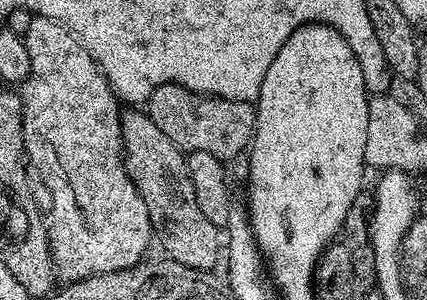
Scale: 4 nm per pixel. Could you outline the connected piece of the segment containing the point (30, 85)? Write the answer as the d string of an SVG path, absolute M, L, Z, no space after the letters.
M35 16L30 21L30 27L23 36L26 49L30 55L30 71L27 79L19 88L20 96L20 131L24 134L24 153L29 164L32 163L40 170L40 179L48 190L48 199L52 202L52 216L47 216L46 226L48 229L48 251L52 254L52 269L55 278L61 284L77 283L79 279L89 279L91 275L105 275L115 271L126 271L136 266L145 258L144 250L154 239L152 222L146 209L146 201L138 193L138 189L130 181L128 172L124 169L124 156L122 154L122 140L120 137L120 117L122 114L121 104L112 91L112 86L106 81L106 77L100 71L100 67L90 57L90 53L76 40L71 31L56 19L50 17Z

